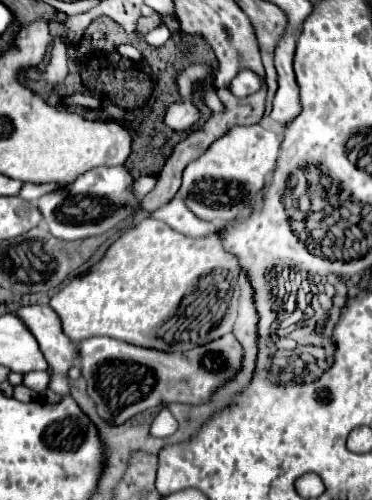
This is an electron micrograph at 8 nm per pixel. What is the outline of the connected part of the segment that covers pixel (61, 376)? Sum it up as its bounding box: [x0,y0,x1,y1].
[16,305,78,393]

